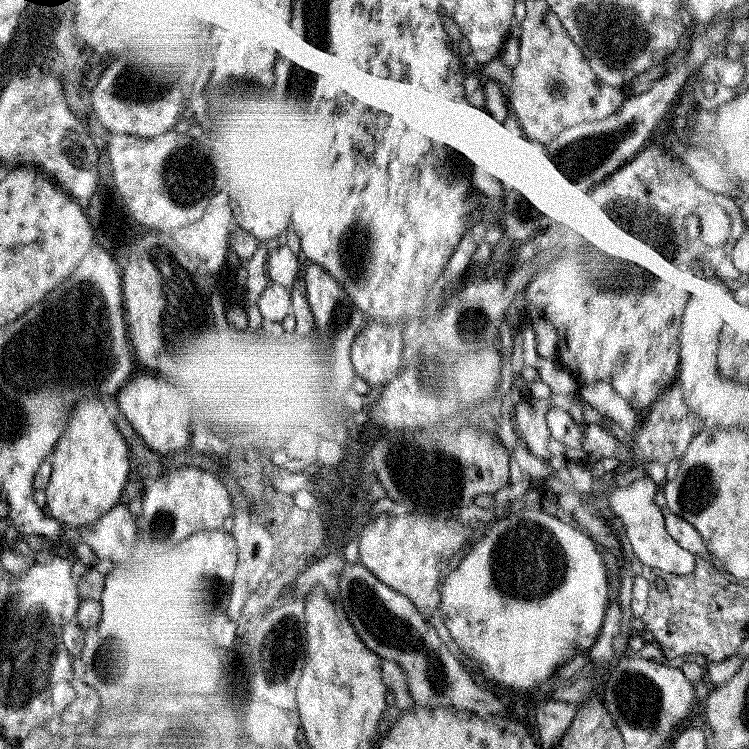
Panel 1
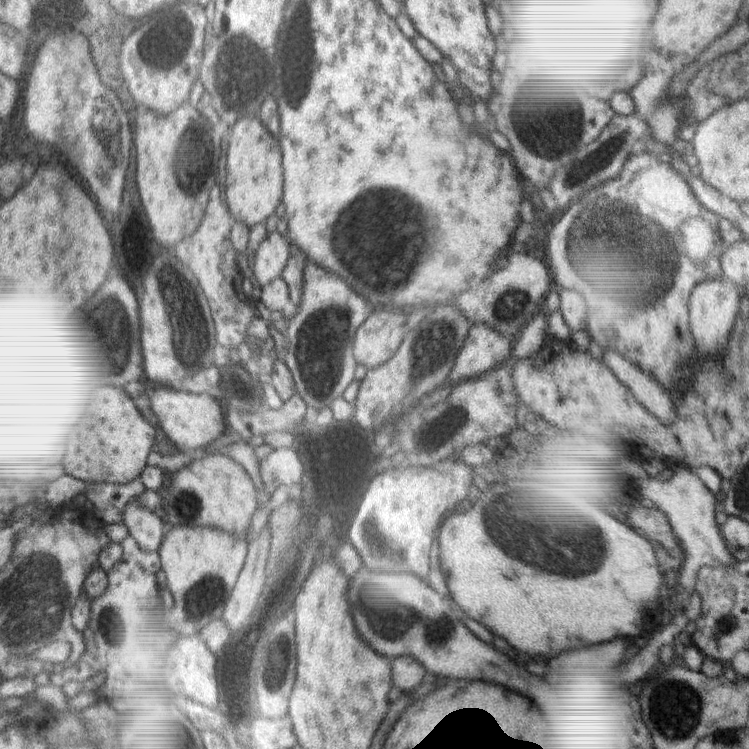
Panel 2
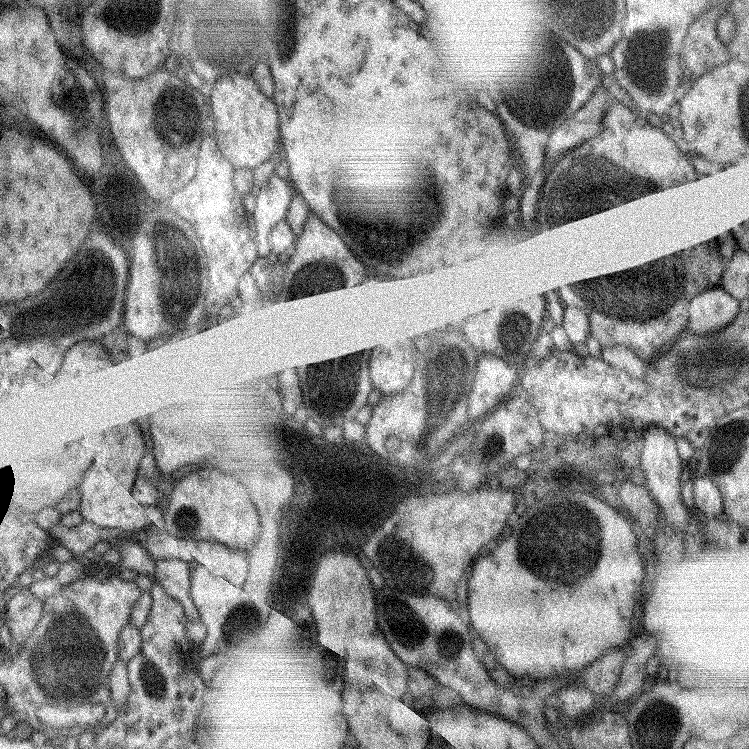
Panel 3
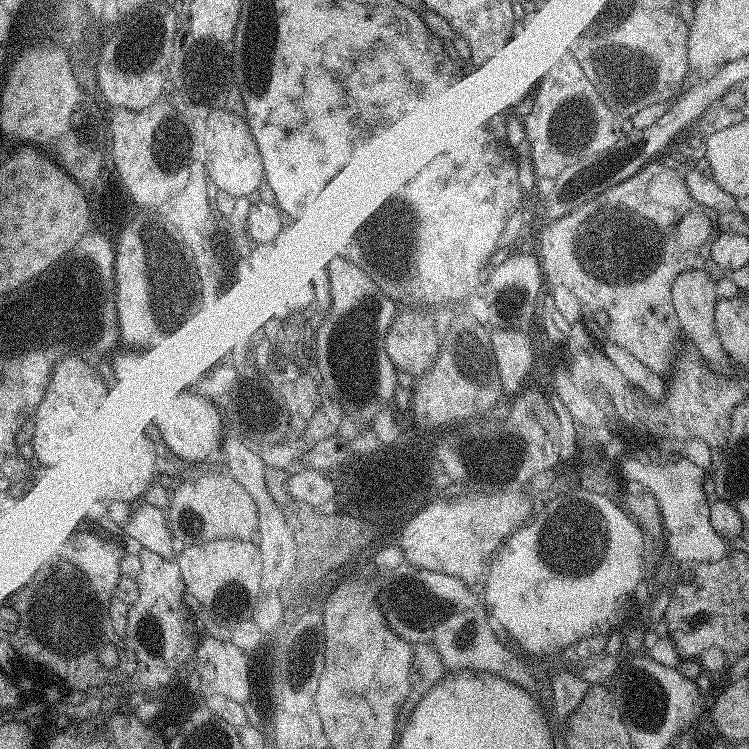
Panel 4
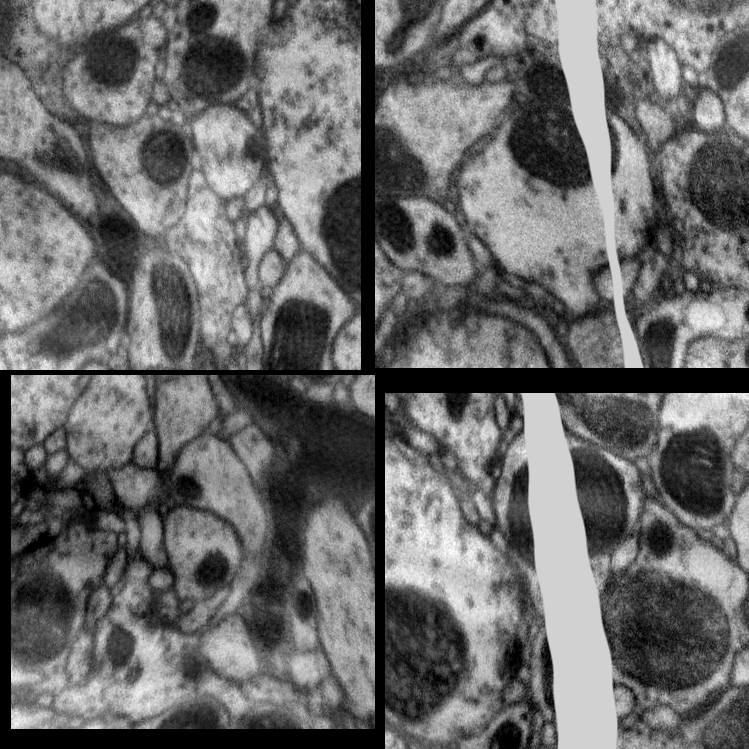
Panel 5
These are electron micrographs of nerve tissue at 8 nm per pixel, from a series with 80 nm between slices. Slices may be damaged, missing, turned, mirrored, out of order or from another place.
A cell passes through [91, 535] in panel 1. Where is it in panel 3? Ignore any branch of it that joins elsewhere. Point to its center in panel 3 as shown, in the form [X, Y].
[173, 575]

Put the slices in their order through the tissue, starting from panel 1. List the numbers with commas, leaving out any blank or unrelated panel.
1, 4, 2, 3, 5

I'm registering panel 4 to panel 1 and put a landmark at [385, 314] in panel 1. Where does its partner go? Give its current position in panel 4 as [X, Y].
[416, 291]

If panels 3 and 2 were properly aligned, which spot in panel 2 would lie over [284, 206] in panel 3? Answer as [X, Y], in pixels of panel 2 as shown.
[284, 259]

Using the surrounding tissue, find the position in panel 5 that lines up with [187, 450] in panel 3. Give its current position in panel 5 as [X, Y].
[184, 413]

